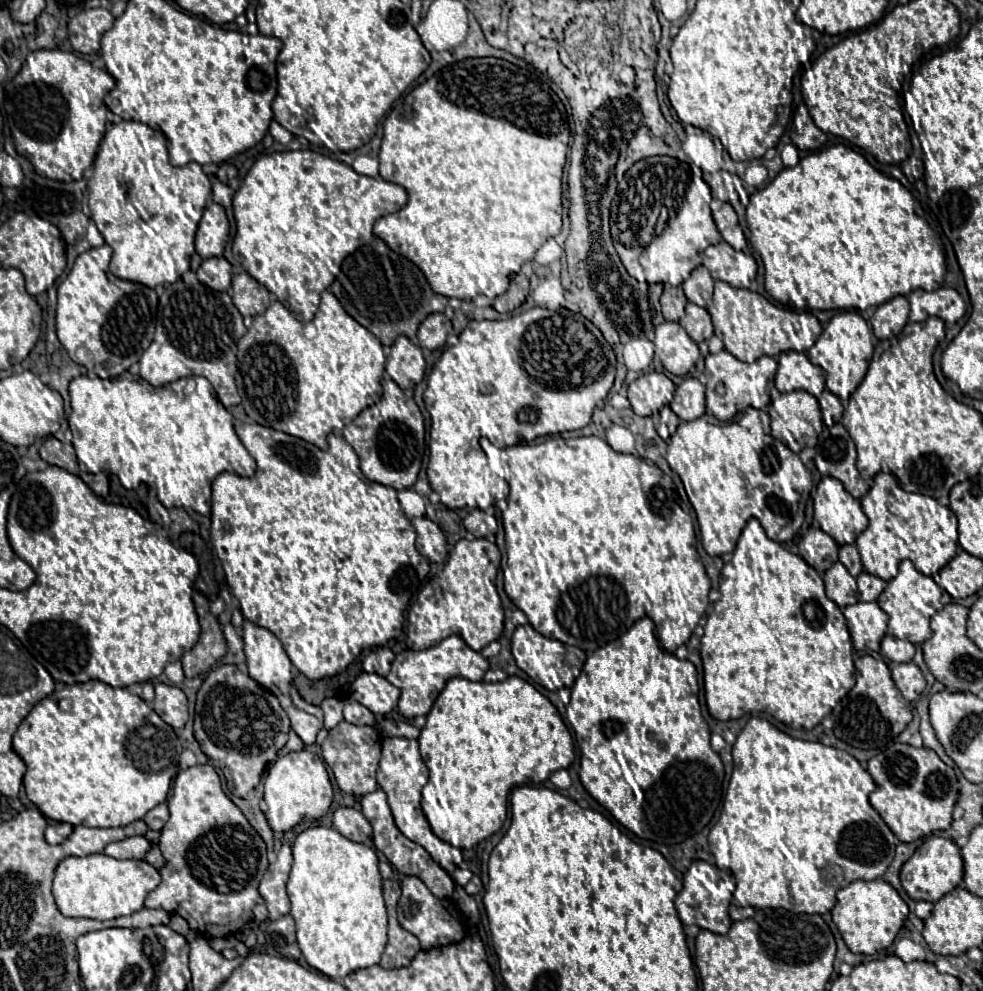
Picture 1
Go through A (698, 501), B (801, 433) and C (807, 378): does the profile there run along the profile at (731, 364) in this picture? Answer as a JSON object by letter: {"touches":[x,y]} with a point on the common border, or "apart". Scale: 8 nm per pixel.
{"A":{"touches":[735,415]},"B":{"touches":[770,401]},"C":{"touches":[775,374]}}

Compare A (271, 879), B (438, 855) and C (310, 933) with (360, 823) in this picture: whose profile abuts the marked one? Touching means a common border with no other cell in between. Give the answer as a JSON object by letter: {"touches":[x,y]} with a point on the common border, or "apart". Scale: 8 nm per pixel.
{"A":"apart","B":"apart","C":{"touches":[345,836]}}

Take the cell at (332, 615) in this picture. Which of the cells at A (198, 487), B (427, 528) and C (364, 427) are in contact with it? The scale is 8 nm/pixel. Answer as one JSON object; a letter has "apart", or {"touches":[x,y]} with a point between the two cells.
{"A":{"touches":[233,472]},"B":{"touches":[415,543]},"C":{"touches":[362,472]}}

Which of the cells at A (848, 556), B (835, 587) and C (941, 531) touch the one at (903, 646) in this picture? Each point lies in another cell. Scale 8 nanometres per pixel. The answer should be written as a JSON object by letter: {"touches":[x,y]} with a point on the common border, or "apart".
{"A":"apart","B":"apart","C":"apart"}

